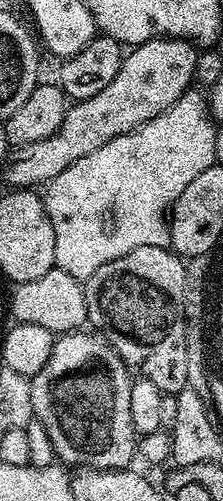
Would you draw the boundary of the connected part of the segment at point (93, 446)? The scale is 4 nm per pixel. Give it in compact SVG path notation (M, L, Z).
M96 330L58 335L51 358L29 380L34 417L47 430L57 460L82 469L128 469L133 464L138 437L131 422L131 370Z

